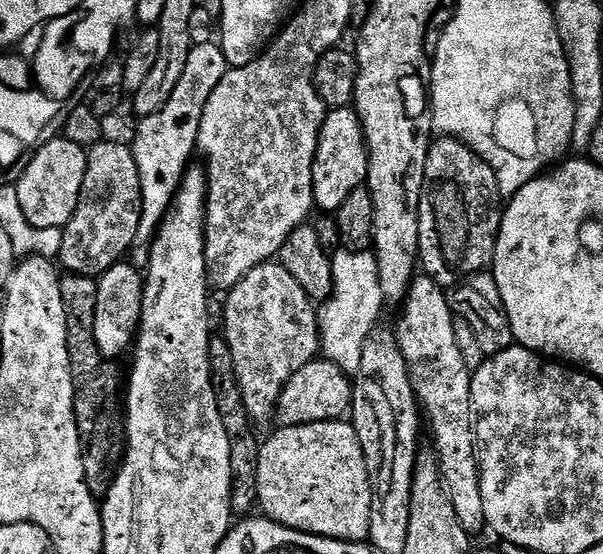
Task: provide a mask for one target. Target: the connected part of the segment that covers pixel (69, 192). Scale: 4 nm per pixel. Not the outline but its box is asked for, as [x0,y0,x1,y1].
[16,135,88,229]

